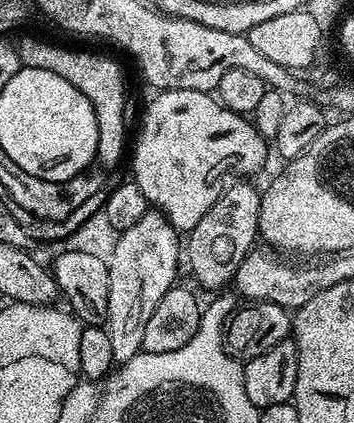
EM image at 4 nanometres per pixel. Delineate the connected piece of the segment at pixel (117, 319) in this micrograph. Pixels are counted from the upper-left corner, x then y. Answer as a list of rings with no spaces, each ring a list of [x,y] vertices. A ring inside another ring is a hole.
[[[160,210],[145,212],[135,226],[120,233],[116,239],[113,253],[107,256],[107,314],[103,327],[107,338],[111,338],[114,361],[122,365],[142,351],[143,334],[151,314],[155,314],[155,306],[159,306],[163,294],[178,283],[177,263],[183,260],[183,240]]]

